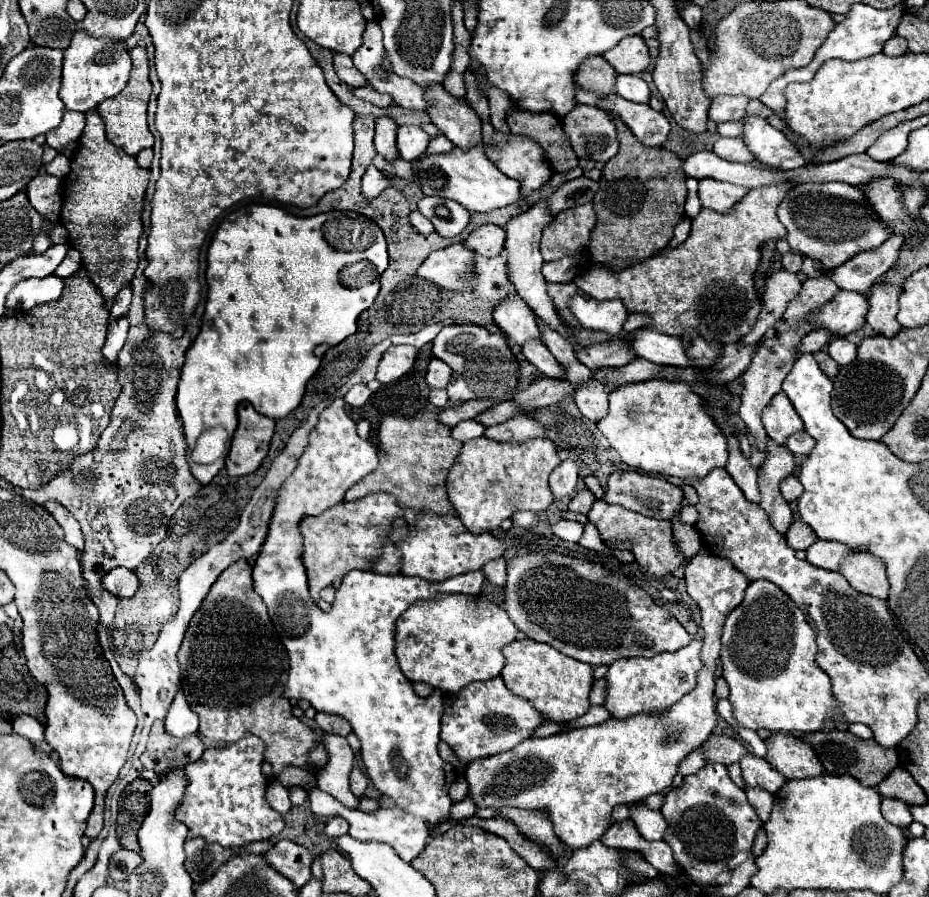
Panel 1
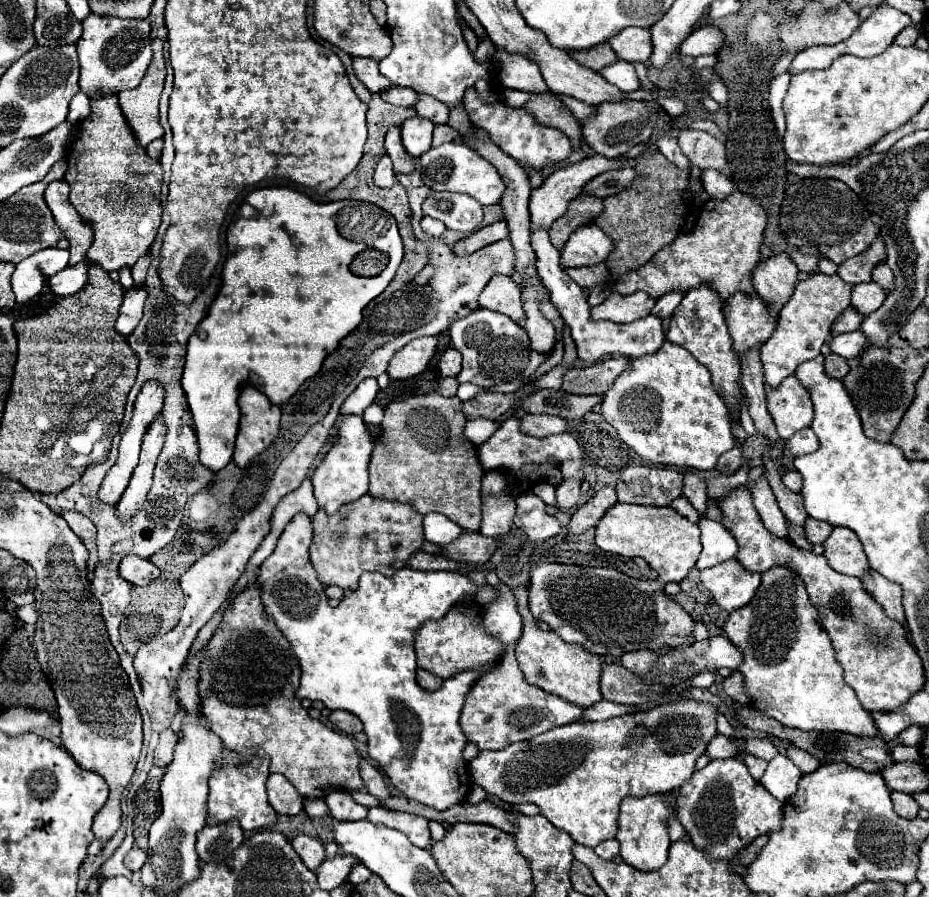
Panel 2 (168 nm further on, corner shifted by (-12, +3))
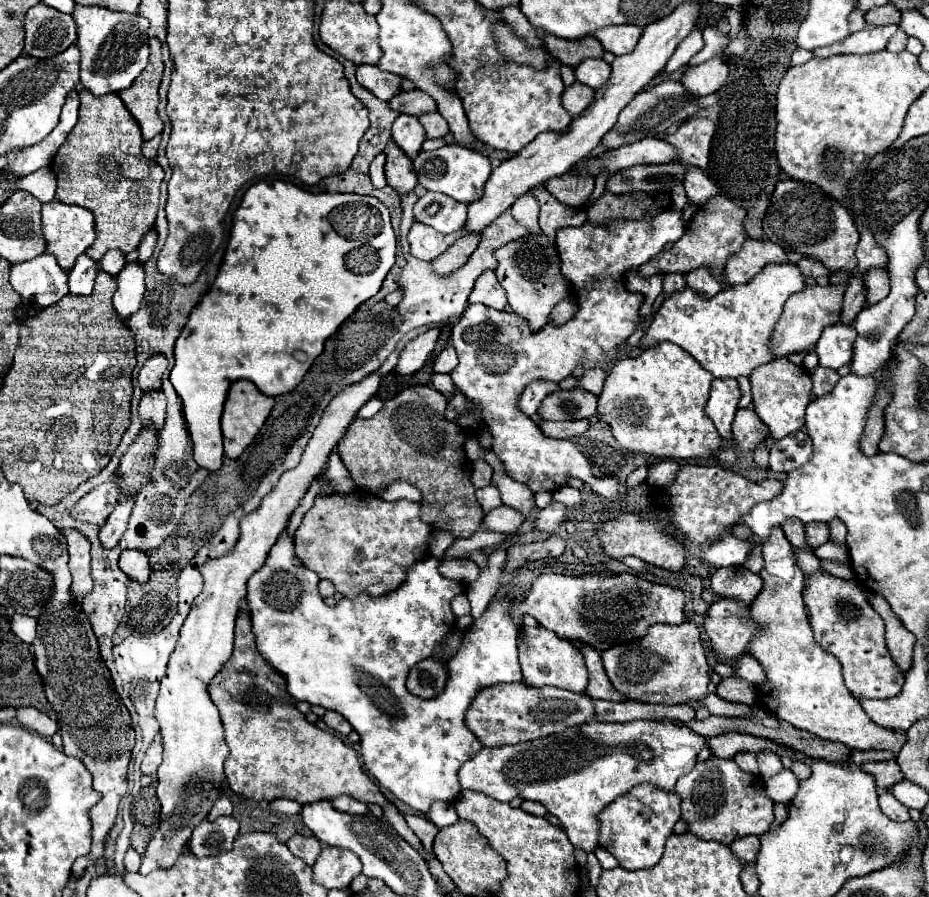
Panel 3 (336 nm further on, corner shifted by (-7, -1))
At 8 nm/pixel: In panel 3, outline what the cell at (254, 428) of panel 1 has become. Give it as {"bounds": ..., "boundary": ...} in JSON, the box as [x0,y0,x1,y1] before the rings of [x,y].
{"bounds":[222,380,274,458],"boundary":[[[238,380],[230,386],[228,392],[228,400],[224,406],[224,414],[222,414],[222,436],[224,436],[224,454],[228,458],[238,458],[246,446],[254,440],[254,436],[260,432],[260,428],[264,426],[266,418],[270,416],[270,410],[274,406],[274,400],[264,396],[250,380]]]}

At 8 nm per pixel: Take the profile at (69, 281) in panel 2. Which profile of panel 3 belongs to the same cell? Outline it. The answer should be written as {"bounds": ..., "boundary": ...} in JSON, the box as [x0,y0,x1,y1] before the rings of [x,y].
{"bounds":[68,254,98,294],"boundary":[[[80,254],[74,268],[68,272],[70,294],[90,294],[94,286],[94,278],[98,274],[98,266],[86,254]]]}

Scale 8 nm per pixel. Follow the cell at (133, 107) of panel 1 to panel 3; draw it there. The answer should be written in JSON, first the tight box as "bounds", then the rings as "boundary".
{"bounds":[118,38,164,140],"boundary":[[[150,38],[148,44],[150,44],[150,62],[148,62],[146,70],[140,74],[140,78],[136,78],[136,82],[128,90],[122,90],[118,94],[124,102],[124,106],[128,108],[128,112],[138,122],[144,140],[154,138],[164,128],[162,120],[156,114],[158,86],[160,86],[162,70],[164,70],[162,54],[160,54],[162,44],[158,38]]]}

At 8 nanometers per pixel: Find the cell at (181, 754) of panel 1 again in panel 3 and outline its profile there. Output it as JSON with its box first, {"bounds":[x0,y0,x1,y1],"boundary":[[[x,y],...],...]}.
{"bounds":[140,742,164,776],"boundary":[[[152,742],[152,746],[146,750],[146,756],[144,756],[142,766],[140,766],[142,774],[156,776],[156,770],[158,770],[158,766],[162,762],[162,750],[164,750],[162,742]]]}

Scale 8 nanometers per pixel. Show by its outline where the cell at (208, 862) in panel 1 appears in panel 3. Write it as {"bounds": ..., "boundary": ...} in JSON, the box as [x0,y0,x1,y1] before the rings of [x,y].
{"bounds":[188,816,238,858],"boundary":[[[222,816],[214,822],[204,820],[194,828],[192,838],[188,842],[190,852],[198,858],[216,856],[232,850],[232,844],[238,836],[238,822],[234,816]]]}

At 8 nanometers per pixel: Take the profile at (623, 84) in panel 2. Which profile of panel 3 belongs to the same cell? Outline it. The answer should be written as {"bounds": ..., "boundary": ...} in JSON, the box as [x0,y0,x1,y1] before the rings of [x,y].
{"bounds":[574,58,612,88],"boundary":[[[602,58],[584,60],[584,62],[574,70],[576,80],[582,82],[582,84],[586,84],[586,86],[592,86],[592,88],[602,88],[602,86],[610,80],[610,74],[612,74],[612,68],[610,68],[610,64],[606,64]]]}

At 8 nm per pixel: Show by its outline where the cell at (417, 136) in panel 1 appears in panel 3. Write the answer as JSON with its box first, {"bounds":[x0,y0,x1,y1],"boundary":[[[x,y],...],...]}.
{"bounds":[392,114,426,158],"boundary":[[[400,114],[394,124],[392,124],[392,140],[410,156],[414,158],[420,148],[422,142],[426,140],[426,132],[420,126],[416,116],[408,116],[408,114]]]}

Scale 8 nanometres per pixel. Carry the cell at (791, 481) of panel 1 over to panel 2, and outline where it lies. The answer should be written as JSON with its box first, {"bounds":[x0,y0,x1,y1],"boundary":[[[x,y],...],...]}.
{"bounds":[783,470,801,492],"boundary":[[[795,470],[785,472],[785,474],[783,474],[783,484],[785,484],[789,490],[797,492],[797,490],[801,488],[801,474],[797,474]]]}

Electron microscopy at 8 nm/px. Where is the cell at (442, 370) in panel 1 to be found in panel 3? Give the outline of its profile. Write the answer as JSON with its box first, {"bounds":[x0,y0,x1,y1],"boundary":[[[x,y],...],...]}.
{"bounds":[434,346,458,374],"boundary":[[[448,346],[448,348],[444,348],[444,350],[438,354],[438,358],[436,358],[436,362],[434,362],[434,372],[438,372],[438,374],[450,374],[456,366],[458,366],[456,350],[454,350],[452,346]]]}

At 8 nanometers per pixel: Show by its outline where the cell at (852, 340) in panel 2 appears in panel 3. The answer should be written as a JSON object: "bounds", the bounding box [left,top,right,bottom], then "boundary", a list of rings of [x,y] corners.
{"bounds":[816,324,856,370],"boundary":[[[846,324],[828,326],[816,344],[820,366],[838,370],[852,358],[852,344],[856,340],[856,330]]]}

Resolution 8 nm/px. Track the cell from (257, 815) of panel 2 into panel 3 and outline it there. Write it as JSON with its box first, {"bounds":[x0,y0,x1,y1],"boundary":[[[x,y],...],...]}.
{"bounds":[208,794,234,822],"boundary":[[[220,794],[218,796],[218,800],[214,802],[214,806],[212,806],[212,810],[210,810],[210,814],[208,814],[208,820],[210,822],[214,822],[218,816],[232,816],[232,812],[234,812],[234,802],[230,800],[230,796],[228,794]]]}

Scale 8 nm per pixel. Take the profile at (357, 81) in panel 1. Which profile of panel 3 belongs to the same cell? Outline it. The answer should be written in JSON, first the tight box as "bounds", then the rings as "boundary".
{"bounds":[356,64,402,102],"boundary":[[[370,64],[356,66],[356,80],[360,86],[370,90],[376,98],[384,102],[400,92],[400,82],[402,82],[402,78],[382,72],[378,66],[370,66]]]}

